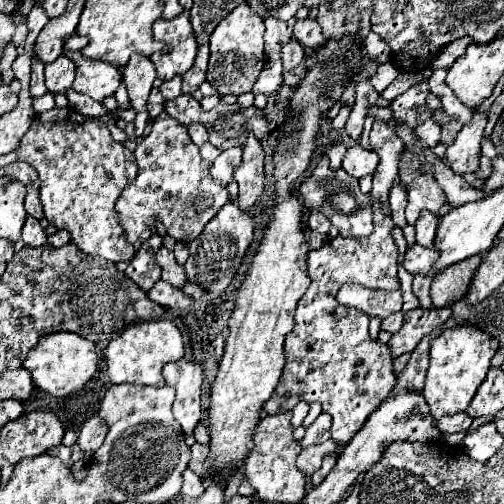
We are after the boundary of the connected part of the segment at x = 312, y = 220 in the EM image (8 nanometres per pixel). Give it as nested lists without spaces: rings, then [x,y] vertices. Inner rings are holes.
[[[311,211],[311,213],[309,213],[307,225],[309,225],[313,231],[319,231],[319,233],[323,233],[323,235],[327,235],[327,231],[329,231],[329,227],[331,227],[329,219],[327,219],[325,215],[321,215],[319,211]]]

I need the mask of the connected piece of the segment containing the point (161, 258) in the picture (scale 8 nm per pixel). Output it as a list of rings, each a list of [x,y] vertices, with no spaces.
[[[161,247],[159,251],[157,251],[157,263],[159,263],[159,267],[161,267],[161,279],[165,279],[165,281],[169,281],[173,287],[177,287],[177,289],[181,289],[183,285],[185,285],[185,271],[183,271],[183,265],[179,265],[177,263],[177,259],[175,259],[175,255],[173,255],[173,251],[169,251],[169,249],[165,249],[165,247]]]

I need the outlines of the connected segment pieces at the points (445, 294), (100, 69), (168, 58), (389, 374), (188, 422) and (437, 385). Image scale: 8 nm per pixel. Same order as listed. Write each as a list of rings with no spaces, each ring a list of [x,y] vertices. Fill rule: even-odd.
[[[473,255],[461,263],[441,269],[431,283],[433,305],[445,307],[463,299],[473,281],[473,275],[477,273],[477,265],[481,265],[481,255]]]
[[[63,51],[69,59],[75,61],[77,75],[73,81],[73,89],[89,95],[95,101],[101,101],[109,95],[115,95],[121,85],[121,71],[105,61],[85,59],[79,51]]]
[[[181,13],[169,21],[157,19],[153,23],[153,37],[171,47],[169,53],[151,55],[159,79],[173,79],[175,75],[183,75],[185,71],[189,71],[189,67],[193,67],[197,55],[197,41],[187,13]]]
[[[373,123],[369,143],[379,155],[379,167],[373,175],[371,209],[373,209],[373,233],[361,239],[335,237],[321,249],[309,251],[307,267],[311,287],[297,303],[295,327],[285,337],[285,367],[271,399],[263,405],[269,415],[291,411],[299,401],[321,403],[323,413],[333,417],[333,439],[339,445],[351,441],[351,437],[363,427],[371,411],[391,393],[395,385],[393,357],[389,345],[375,343],[369,335],[369,315],[359,309],[339,307],[335,301],[337,291],[345,283],[361,283],[369,289],[397,289],[397,245],[393,239],[395,223],[383,211],[389,205],[389,191],[399,171],[399,155],[405,145],[385,125]]]
[[[181,359],[179,363],[167,363],[163,367],[165,383],[175,387],[175,403],[173,415],[181,425],[183,433],[189,437],[201,419],[201,381],[203,369],[201,365]]]
[[[461,325],[453,329],[445,329],[443,335],[431,341],[431,365],[427,369],[423,395],[427,405],[431,407],[433,419],[441,419],[443,415],[455,415],[469,407],[477,387],[485,381],[489,371],[489,361],[495,355],[499,343],[489,337],[475,325]]]

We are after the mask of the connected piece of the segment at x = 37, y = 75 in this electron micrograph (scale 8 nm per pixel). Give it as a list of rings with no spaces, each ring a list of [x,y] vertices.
[[[35,55],[31,57],[31,93],[33,95],[43,95],[45,91],[45,83],[43,83],[43,63],[35,59]]]

